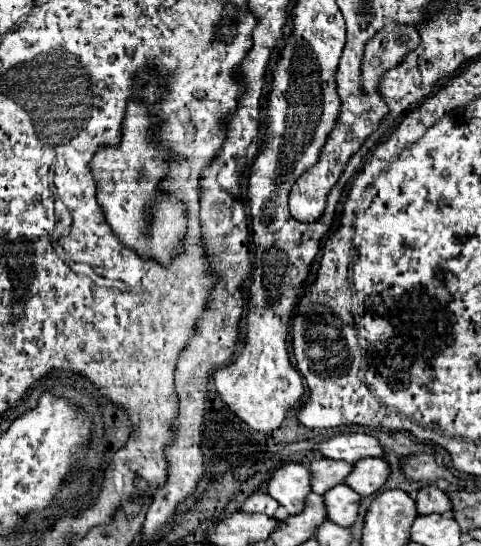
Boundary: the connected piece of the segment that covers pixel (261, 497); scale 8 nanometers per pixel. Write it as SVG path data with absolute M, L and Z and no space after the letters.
M255 492L251 498L247 498L247 502L243 504L243 512L249 512L249 514L267 514L267 516L273 516L275 510L279 508L279 502L273 500L269 494L259 494Z

